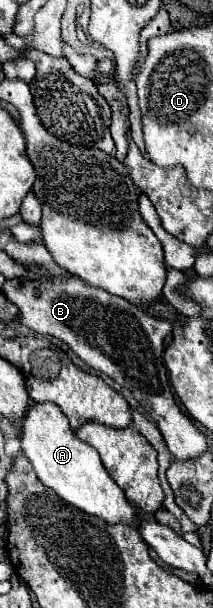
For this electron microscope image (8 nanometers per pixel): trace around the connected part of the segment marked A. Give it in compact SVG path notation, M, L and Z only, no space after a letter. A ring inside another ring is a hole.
M31 405L21 425L21 449L31 461L37 479L53 489L63 501L107 523L131 523L139 517L139 509L127 501L119 485L109 477L97 451L77 439L77 435L69 427L69 419L59 411L57 405Z

